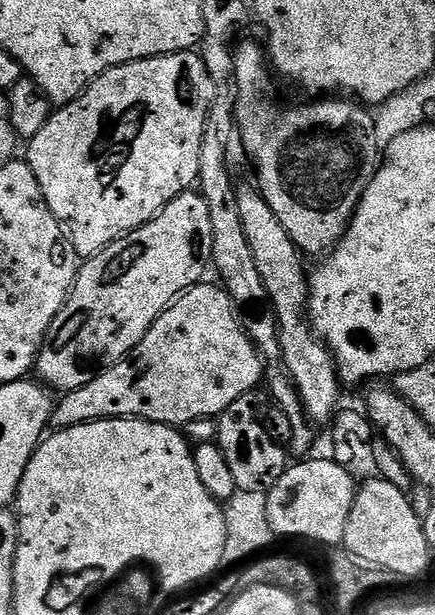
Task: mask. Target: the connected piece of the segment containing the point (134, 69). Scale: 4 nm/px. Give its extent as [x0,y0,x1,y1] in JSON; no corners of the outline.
[24,51,216,258]

